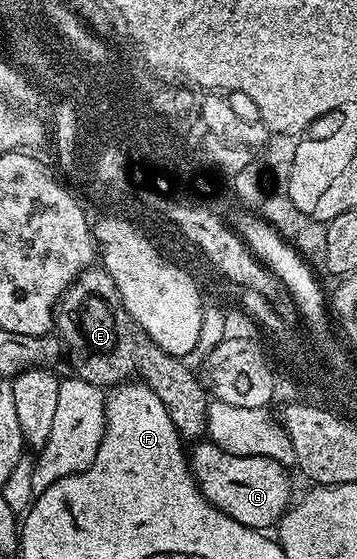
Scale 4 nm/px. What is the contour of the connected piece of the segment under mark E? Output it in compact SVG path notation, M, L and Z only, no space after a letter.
M91 267L85 269L77 281L66 290L56 310L56 336L62 343L65 360L70 360L73 376L84 379L93 385L113 387L123 381L137 378L143 381L156 395L160 395L160 403L170 413L172 423L177 427L178 434L183 439L202 439L207 436L206 408L210 406L211 398L205 384L181 361L181 356L166 353L157 340L151 339L139 329L138 325L128 315L124 303L120 299L120 291L105 269Z

